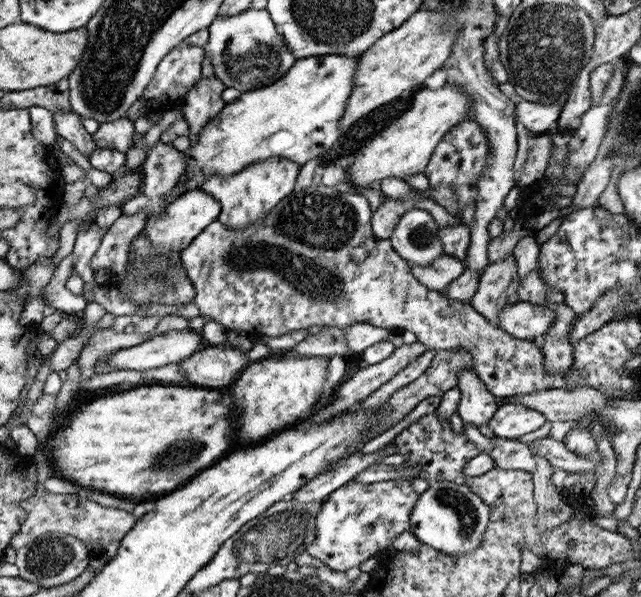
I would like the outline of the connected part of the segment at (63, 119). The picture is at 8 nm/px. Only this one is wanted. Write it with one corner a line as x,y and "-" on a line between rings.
52,112
54,115
54,125
56,125
56,133
60,140
68,140
79,151
82,156
88,157
96,149
93,135
88,133
82,125
82,118
76,112
68,112
68,114
60,114
60,112

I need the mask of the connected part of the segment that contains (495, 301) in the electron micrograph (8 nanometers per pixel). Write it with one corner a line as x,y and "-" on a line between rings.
513,253
492,263
479,278
476,294
468,300
476,312
500,327
500,309
518,301
518,263

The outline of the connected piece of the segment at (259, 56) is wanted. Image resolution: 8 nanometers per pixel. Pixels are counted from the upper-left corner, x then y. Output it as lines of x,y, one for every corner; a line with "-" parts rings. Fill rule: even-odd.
249,9
242,14
232,16
217,16
208,26
209,40
208,45
204,47
204,56
211,58
214,68
214,74
226,88
236,88
241,93
252,90
260,90
270,86
273,82
280,80
292,68
296,62
293,52
288,49
282,35
276,31
276,24
266,10

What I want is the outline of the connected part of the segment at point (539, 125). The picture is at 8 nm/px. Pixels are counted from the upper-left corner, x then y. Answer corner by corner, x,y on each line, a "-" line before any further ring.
522,100
516,104
516,112
514,112
516,124
522,122
526,129
534,135
543,134
550,128
552,122
558,120
562,106
564,106
564,102
538,104

